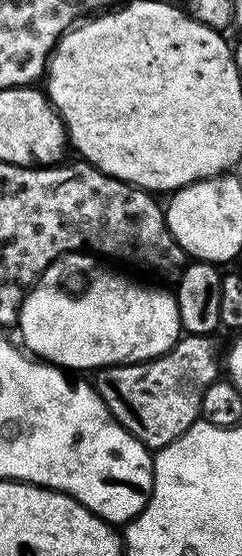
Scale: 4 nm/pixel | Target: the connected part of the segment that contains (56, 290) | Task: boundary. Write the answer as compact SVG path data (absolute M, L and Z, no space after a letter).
M88 253L63 256L44 270L35 287L25 295L16 325L25 343L23 346L37 360L55 363L69 372L91 372L117 363L142 363L146 359L156 359L159 355L165 355L180 340L182 324L179 305L177 296L171 290L168 292L160 287L135 283L103 265L108 266Z

